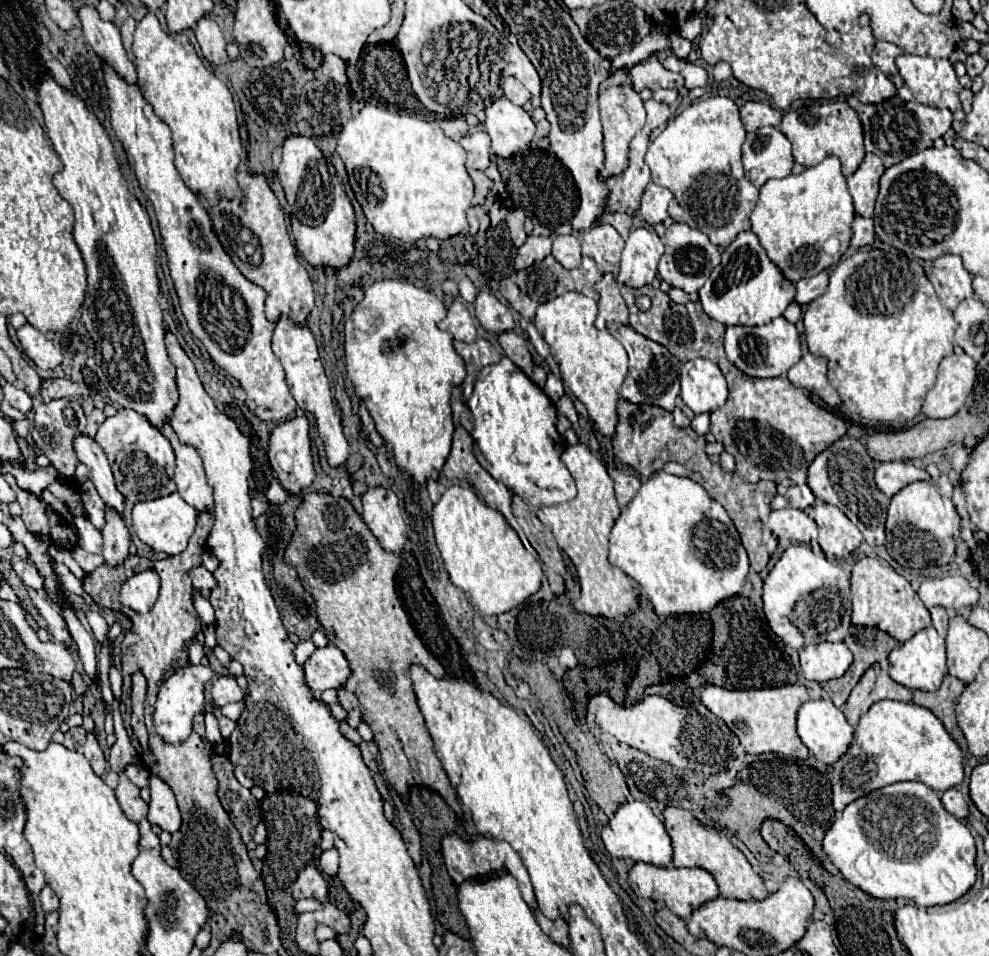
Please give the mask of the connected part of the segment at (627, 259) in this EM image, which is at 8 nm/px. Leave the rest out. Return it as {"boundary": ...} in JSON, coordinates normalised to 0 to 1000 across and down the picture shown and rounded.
{"boundary":[[[643,238],[637,243],[629,262],[625,293],[647,301],[657,297],[665,285],[665,272],[671,266],[671,255],[659,238]]]}

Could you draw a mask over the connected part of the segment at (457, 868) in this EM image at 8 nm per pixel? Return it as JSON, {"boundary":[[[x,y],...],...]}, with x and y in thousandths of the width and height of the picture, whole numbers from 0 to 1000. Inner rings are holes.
{"boundary":[[[461,872],[457,874],[451,874],[447,879],[447,891],[449,891],[449,900],[451,900],[451,910],[455,914],[455,918],[461,923],[461,925],[467,925],[471,921],[479,921],[479,918],[485,918],[485,921],[491,921],[491,918],[499,918],[499,916],[510,916],[510,914],[518,914],[522,921],[524,921],[524,927],[526,927],[526,933],[530,935],[530,941],[532,946],[542,952],[544,950],[544,944],[542,944],[542,937],[540,937],[540,929],[538,929],[538,923],[536,923],[536,916],[528,904],[528,900],[524,897],[524,893],[518,889],[518,885],[514,881],[504,881],[504,879],[493,879],[489,874],[485,874],[481,881],[469,881],[465,879]]]}

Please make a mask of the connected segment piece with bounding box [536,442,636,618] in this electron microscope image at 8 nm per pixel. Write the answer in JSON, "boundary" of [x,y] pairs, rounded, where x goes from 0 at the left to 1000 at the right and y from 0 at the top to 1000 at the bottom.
{"boundary":[[[584,462],[580,467],[574,467],[566,479],[582,504],[584,519],[564,529],[544,531],[542,540],[550,550],[558,554],[564,571],[576,582],[582,592],[588,621],[584,634],[580,636],[599,644],[631,644],[643,632],[643,621],[637,603],[615,588],[615,559],[623,542],[627,540],[625,525],[621,521],[621,504],[615,498],[613,487],[595,471],[593,464]]]}

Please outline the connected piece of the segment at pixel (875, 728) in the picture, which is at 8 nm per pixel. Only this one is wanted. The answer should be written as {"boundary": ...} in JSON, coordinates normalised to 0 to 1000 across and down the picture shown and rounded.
{"boundary":[[[890,732],[870,751],[863,772],[868,772],[868,774],[841,801],[841,810],[839,810],[841,812],[841,841],[843,841],[845,849],[851,849],[859,839],[868,837],[870,833],[878,833],[880,828],[890,826],[904,818],[930,816],[932,820],[940,822],[942,826],[954,828],[963,822],[969,822],[975,816],[975,803],[973,803],[975,791],[973,791],[969,778],[961,772],[961,768],[952,759],[952,755],[938,741],[930,741],[922,734],[914,736],[914,734],[906,734],[906,732]]]}

